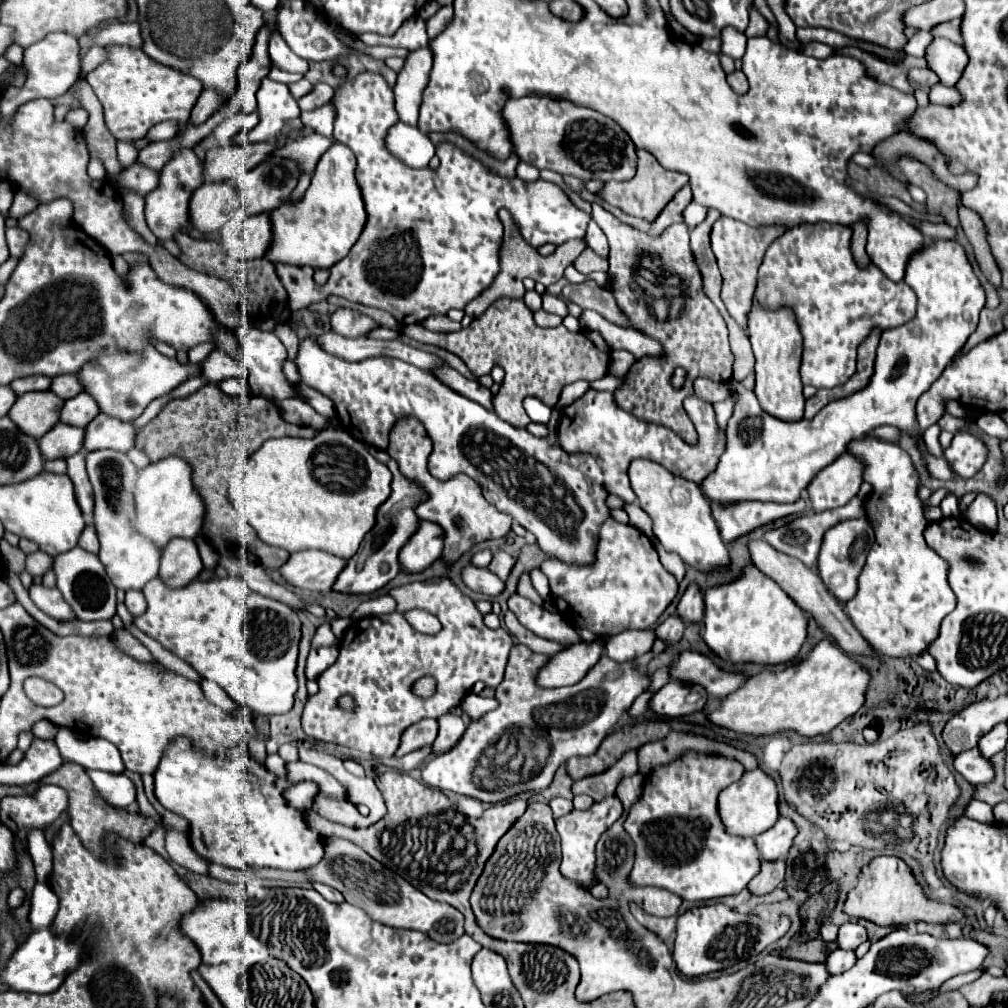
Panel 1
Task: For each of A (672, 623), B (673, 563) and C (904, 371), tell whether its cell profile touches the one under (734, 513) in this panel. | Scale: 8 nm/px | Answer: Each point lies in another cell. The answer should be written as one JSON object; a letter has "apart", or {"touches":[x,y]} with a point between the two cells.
{"A":"apart","B":"apart","C":{"touches":[757,501]}}

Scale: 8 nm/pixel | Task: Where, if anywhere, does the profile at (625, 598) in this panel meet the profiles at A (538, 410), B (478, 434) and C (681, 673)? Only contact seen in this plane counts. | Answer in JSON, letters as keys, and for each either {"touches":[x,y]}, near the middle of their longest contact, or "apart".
{"A":"apart","B":{"touches":[594,550]},"C":"apart"}

